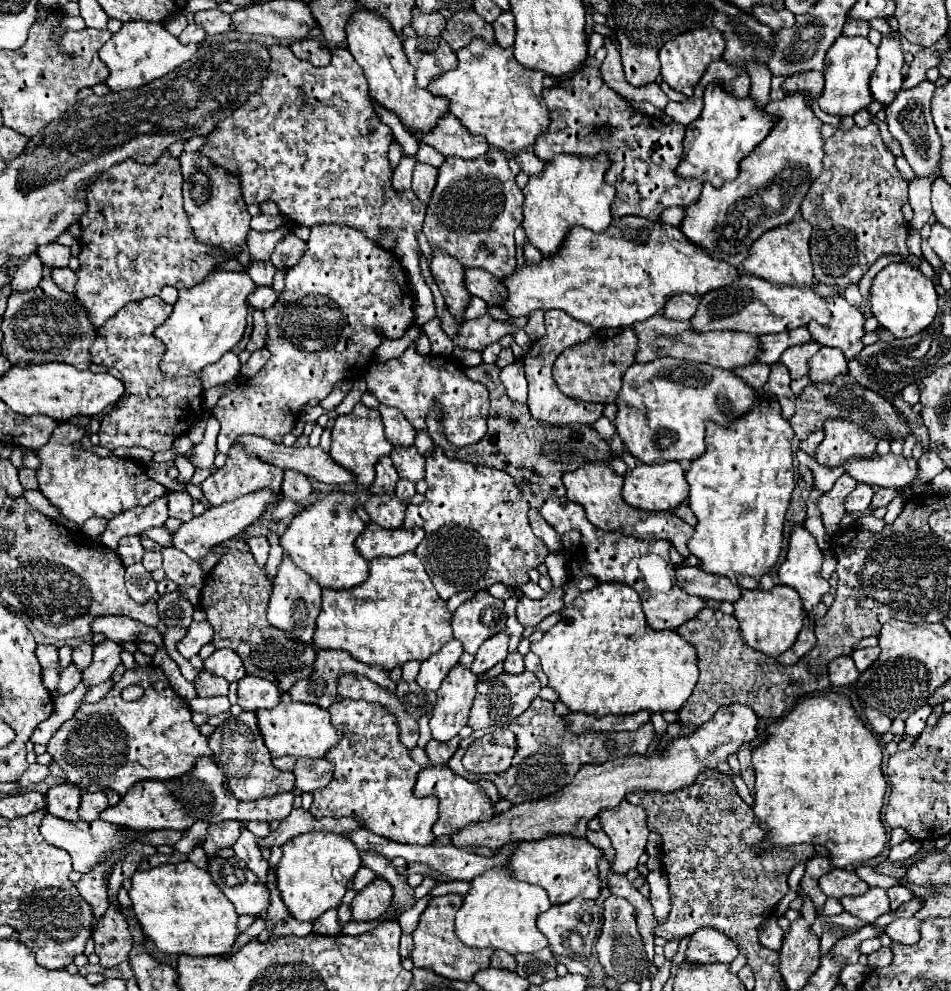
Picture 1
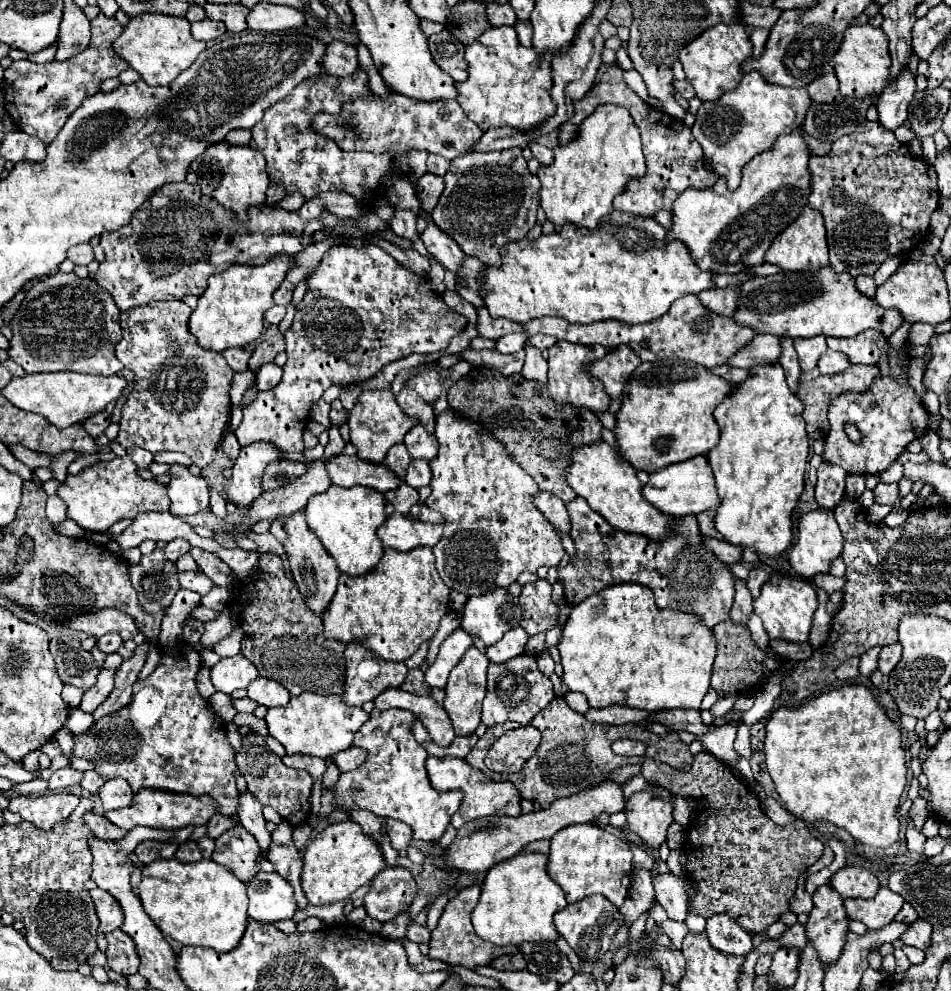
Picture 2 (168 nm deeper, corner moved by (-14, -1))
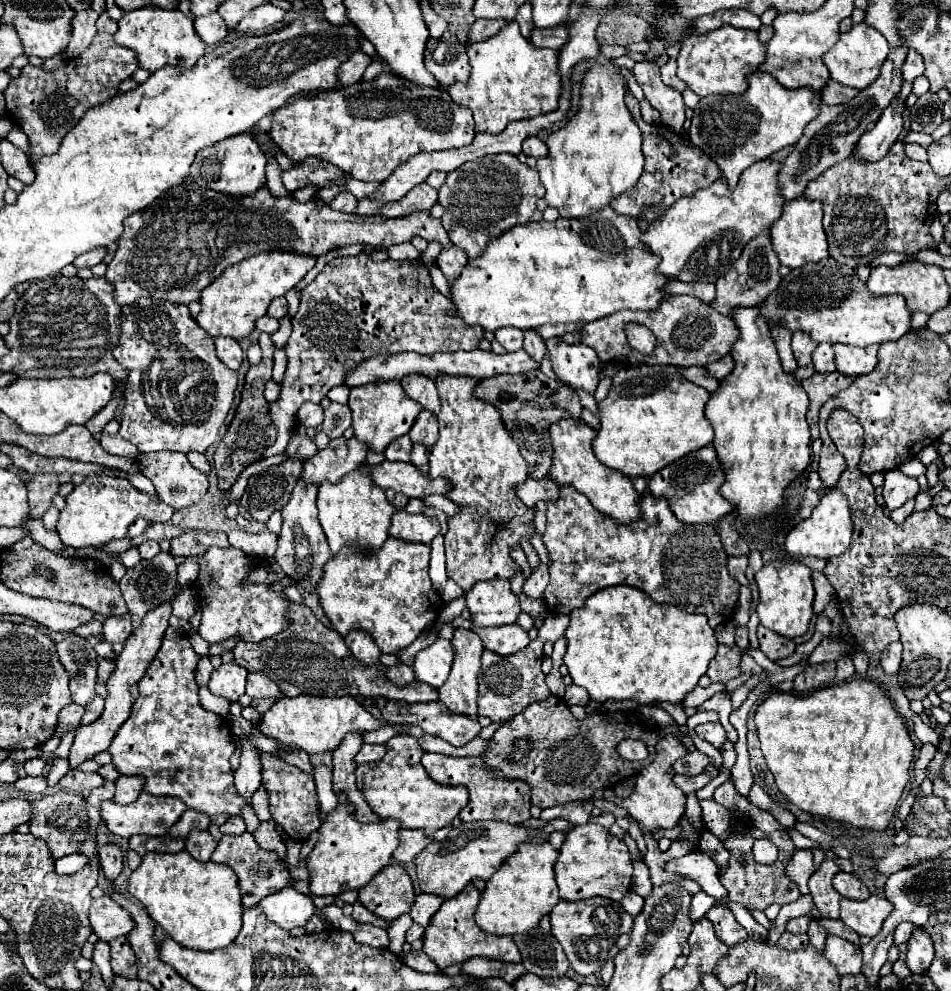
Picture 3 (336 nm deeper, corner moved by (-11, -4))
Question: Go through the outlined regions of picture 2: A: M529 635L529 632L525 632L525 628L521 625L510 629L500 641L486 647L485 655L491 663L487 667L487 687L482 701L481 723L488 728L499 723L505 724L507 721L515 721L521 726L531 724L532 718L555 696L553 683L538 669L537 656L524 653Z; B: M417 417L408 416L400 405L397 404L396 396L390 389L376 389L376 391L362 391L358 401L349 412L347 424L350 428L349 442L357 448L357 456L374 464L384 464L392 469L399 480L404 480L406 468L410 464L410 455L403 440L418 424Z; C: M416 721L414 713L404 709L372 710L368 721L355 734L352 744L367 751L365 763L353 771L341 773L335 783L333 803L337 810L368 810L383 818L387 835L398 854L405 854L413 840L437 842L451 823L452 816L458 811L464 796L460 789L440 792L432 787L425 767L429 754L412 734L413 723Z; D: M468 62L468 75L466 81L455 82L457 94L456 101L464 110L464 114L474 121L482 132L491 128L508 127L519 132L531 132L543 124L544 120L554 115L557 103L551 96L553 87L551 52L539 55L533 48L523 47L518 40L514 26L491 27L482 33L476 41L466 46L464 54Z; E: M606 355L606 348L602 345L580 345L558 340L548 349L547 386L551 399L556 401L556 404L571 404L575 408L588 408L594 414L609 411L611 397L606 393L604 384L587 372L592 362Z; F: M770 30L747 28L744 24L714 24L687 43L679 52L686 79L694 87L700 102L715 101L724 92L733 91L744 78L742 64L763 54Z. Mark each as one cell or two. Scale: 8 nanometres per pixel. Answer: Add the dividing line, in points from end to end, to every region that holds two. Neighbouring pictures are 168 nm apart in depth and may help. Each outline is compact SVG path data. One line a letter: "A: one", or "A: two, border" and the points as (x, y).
A: two, border (523, 653), (500, 663), (491, 662)
B: two, border (402, 442), (394, 444), (385, 453), (384, 461)
C: two, border (384, 819), (389, 817), (401, 820), (411, 829), (413, 839)
D: one
E: one
F: two, border (750, 29), (751, 43), (753, 57)

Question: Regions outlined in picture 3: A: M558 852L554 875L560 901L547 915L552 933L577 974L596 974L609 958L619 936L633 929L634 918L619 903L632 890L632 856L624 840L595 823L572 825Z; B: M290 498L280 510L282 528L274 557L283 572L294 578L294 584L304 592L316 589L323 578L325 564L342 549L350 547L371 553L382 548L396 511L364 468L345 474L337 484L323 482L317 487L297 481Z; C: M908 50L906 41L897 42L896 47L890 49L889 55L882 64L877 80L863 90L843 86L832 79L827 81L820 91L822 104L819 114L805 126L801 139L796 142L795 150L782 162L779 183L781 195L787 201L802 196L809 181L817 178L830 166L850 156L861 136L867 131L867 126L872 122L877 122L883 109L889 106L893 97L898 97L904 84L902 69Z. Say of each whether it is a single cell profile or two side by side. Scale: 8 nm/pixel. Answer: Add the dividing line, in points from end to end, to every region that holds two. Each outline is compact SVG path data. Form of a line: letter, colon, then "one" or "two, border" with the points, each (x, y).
A: two, border (560, 899), (574, 901), (597, 895), (608, 897), (618, 903)
B: two, border (318, 487), (314, 500), (317, 518), (322, 528), (325, 542), (329, 550), (334, 554)
C: two, border (860, 91), (845, 103), (822, 104)

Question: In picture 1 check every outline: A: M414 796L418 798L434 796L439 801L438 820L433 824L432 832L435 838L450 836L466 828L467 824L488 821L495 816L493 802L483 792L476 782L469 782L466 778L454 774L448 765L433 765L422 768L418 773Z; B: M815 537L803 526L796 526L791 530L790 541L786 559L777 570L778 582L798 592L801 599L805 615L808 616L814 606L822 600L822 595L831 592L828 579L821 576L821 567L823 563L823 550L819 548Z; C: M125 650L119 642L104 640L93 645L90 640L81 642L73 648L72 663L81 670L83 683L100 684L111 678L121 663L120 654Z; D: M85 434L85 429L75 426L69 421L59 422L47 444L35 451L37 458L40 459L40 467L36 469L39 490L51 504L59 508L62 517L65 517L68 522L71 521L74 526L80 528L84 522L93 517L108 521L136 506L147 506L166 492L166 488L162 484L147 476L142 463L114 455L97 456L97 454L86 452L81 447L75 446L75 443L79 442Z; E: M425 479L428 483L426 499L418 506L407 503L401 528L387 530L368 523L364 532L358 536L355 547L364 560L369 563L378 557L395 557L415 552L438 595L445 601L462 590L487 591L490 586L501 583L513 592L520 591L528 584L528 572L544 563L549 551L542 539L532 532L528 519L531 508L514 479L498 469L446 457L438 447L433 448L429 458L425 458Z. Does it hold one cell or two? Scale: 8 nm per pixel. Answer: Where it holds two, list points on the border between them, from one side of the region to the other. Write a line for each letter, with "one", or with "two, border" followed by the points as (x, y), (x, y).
A: one
B: one
C: two, border (94, 645), (92, 648), (92, 659), (83, 672)
D: one
E: two, border (401, 528), (408, 529), (417, 526), (423, 531), (424, 536), (413, 551)

